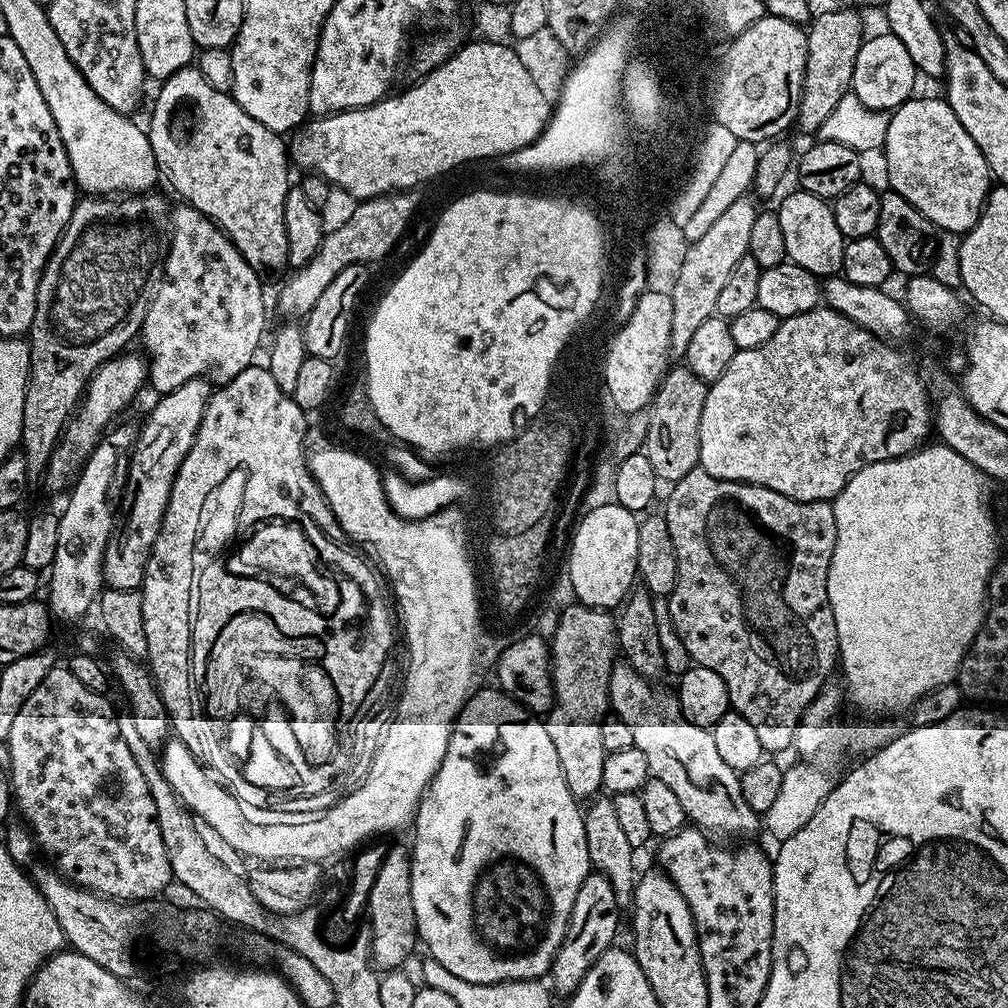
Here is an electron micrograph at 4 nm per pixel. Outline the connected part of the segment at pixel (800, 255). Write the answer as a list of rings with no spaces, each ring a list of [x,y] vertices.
[[[795,190],[778,207],[782,222],[782,234],[786,237],[786,254],[791,263],[810,270],[817,278],[837,275],[844,266],[845,238],[834,222],[832,205],[819,196],[803,190]]]

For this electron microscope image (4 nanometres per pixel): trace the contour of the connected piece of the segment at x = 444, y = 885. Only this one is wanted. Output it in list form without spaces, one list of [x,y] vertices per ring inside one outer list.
[[[491,687],[484,688],[481,692],[473,691],[456,715],[446,754],[434,778],[429,782],[428,789],[420,797],[420,803],[416,805],[416,841],[410,844],[410,894],[419,939],[428,947],[427,955],[441,963],[450,974],[475,984],[501,984],[507,980],[539,980],[547,977],[567,934],[575,895],[590,873],[582,808],[576,797],[570,794],[566,778],[562,778],[562,766],[558,766],[558,753],[554,751],[554,742],[550,742],[547,723],[522,707],[517,700],[504,695],[499,687]]]

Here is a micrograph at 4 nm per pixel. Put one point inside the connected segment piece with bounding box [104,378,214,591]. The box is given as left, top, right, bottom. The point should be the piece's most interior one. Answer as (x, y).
(162, 443)

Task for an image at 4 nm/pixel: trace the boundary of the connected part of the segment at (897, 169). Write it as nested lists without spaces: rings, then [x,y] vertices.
[[[916,99],[905,100],[888,117],[883,150],[889,163],[890,189],[902,194],[941,233],[969,232],[988,201],[988,163],[947,99]]]

